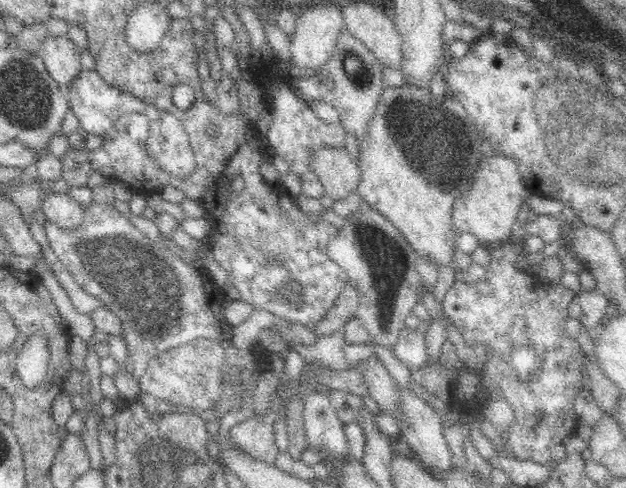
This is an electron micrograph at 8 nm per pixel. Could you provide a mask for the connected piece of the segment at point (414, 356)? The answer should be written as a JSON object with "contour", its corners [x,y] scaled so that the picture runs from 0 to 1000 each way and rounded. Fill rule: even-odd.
{"contour":[[[645,670],[636,699],[621,715],[657,766],[673,756],[682,738],[676,691],[677,684],[671,684],[668,674],[653,676]]]}

